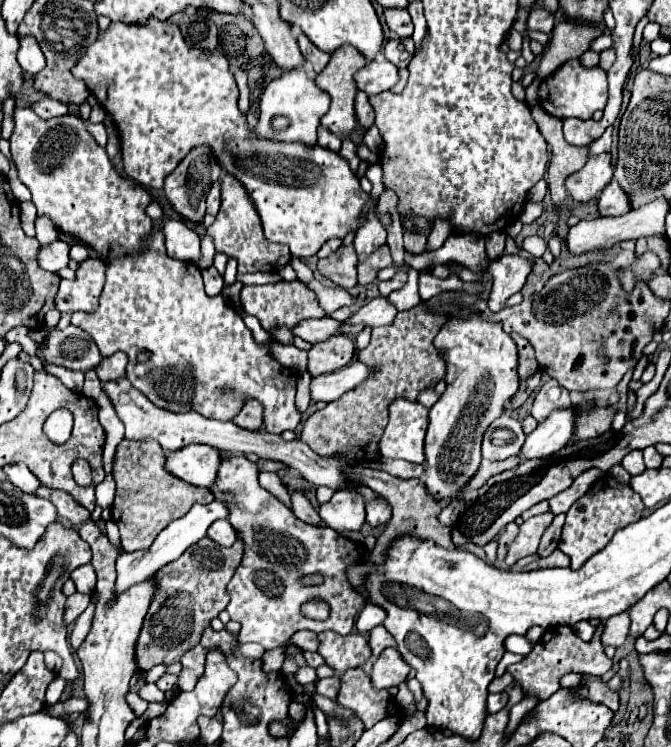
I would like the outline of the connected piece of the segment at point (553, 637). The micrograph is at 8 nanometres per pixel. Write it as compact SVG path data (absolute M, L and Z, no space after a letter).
M597 626L597 632L591 642L583 642L579 636L575 636L573 628L549 628L541 636L541 642L535 644L531 654L527 654L521 662L509 666L509 672L515 680L521 682L521 688L525 696L539 696L541 700L549 698L559 690L559 678L567 672L589 672L591 676L603 676L611 670L613 662L605 656L601 646L601 632L603 626Z

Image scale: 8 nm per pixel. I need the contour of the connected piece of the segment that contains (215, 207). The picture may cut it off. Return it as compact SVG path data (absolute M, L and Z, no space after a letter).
M215 182L209 190L209 196L207 196L207 214L213 214L217 216L219 212L219 202L221 202L221 194L219 194L219 182Z

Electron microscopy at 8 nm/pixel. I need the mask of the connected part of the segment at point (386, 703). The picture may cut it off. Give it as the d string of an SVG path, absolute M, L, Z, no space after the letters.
M351 668L345 672L345 676L341 678L337 702L343 708L355 712L365 730L375 726L379 720L399 716L401 712L401 708L395 704L387 690L377 690L371 684L371 678L363 672L363 668Z

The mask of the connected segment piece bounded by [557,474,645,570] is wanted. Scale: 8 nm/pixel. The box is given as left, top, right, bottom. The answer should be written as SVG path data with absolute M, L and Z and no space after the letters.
M603 474L587 490L587 494L581 496L569 508L557 548L571 558L571 568L577 570L577 568L581 568L581 564L585 564L585 560L589 560L589 556L593 552L599 552L605 544L609 544L609 540L613 538L613 532L617 532L617 528L623 528L631 522L637 522L641 518L643 508L645 506L641 502L639 494L635 494L629 484L621 484L613 476Z

